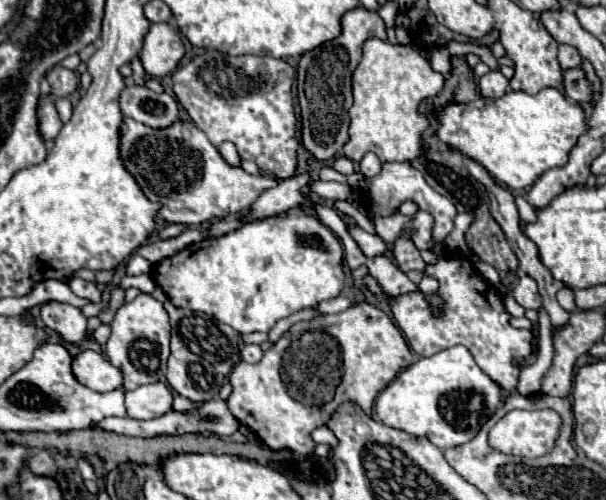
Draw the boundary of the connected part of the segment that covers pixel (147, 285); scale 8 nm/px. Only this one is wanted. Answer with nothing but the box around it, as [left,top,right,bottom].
[120,274,156,294]

